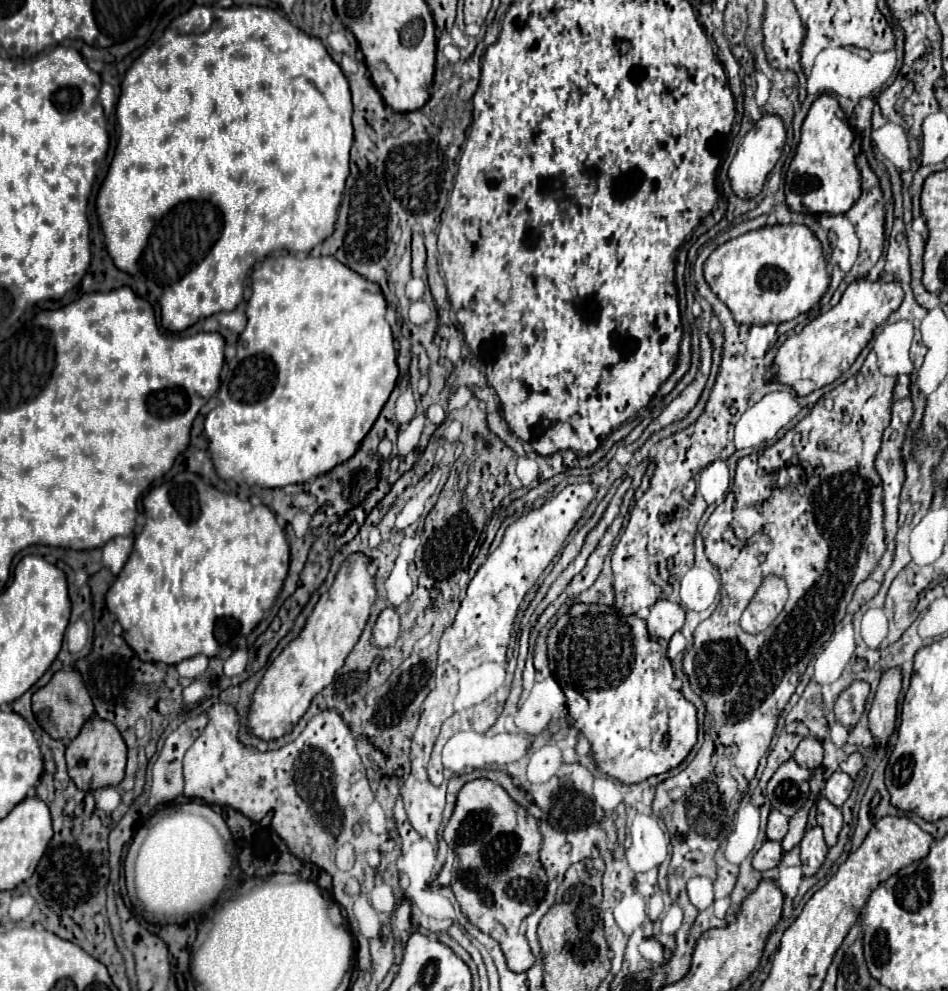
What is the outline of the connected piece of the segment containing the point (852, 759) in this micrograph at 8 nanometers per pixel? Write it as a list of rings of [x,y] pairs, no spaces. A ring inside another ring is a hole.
[[[853,752],[847,760],[843,760],[841,762],[841,770],[843,772],[847,772],[853,780],[857,778],[857,772],[863,768],[863,756],[859,754],[859,752]]]

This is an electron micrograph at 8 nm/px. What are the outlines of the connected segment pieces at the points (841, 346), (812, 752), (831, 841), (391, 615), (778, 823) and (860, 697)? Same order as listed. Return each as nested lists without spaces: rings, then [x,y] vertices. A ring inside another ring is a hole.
[[[855,280],[847,286],[837,306],[819,314],[799,334],[789,336],[783,342],[773,364],[775,378],[783,384],[793,386],[793,390],[799,396],[807,396],[809,392],[835,382],[845,370],[851,368],[859,352],[873,338],[875,328],[883,324],[889,318],[889,314],[901,306],[901,302],[903,290],[901,284],[895,280]]]
[[[805,738],[805,740],[797,746],[793,758],[795,758],[795,762],[797,762],[801,768],[815,770],[815,768],[819,768],[821,762],[823,762],[823,746],[821,746],[821,742],[815,740],[815,738]]]
[[[827,798],[819,800],[819,806],[817,806],[817,824],[825,832],[827,846],[835,846],[837,838],[839,838],[839,832],[843,828],[843,816],[841,816],[841,810],[835,808]]]
[[[385,608],[373,626],[373,640],[379,648],[387,648],[397,640],[397,636],[399,636],[399,616],[393,608]]]
[[[771,810],[771,814],[769,814],[769,824],[767,824],[767,838],[781,842],[781,840],[785,838],[787,830],[789,830],[789,818],[783,816],[783,814],[777,812],[777,810]]]
[[[853,682],[845,692],[839,694],[835,702],[835,716],[845,728],[853,728],[859,724],[861,714],[865,712],[865,702],[869,696],[867,682]]]

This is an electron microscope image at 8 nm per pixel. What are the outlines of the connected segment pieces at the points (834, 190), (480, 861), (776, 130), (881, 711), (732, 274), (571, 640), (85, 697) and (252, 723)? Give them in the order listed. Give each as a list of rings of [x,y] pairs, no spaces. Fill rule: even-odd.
[[[821,94],[805,122],[801,128],[801,140],[795,152],[795,158],[787,170],[787,180],[785,180],[785,194],[787,194],[787,204],[791,210],[805,210],[811,214],[845,214],[847,208],[851,208],[851,204],[855,204],[855,200],[859,200],[859,168],[855,164],[855,152],[851,148],[853,144],[853,130],[851,124],[847,122],[847,116],[843,114],[837,98],[829,96],[829,94]]]
[[[479,778],[467,782],[461,788],[457,796],[457,806],[453,810],[449,824],[445,826],[443,838],[455,852],[451,890],[455,892],[461,912],[469,918],[473,926],[477,926],[481,932],[487,932],[499,942],[511,972],[527,972],[535,964],[535,956],[529,948],[525,934],[521,934],[521,922],[531,912],[535,912],[535,908],[547,892],[547,872],[539,862],[543,836],[539,832],[537,818],[531,816],[521,804],[517,804],[499,784],[487,778]]]
[[[765,112],[755,124],[753,128],[745,134],[733,162],[729,168],[729,178],[731,178],[731,186],[737,192],[737,196],[741,198],[749,198],[749,196],[757,196],[767,180],[767,174],[773,170],[773,166],[777,164],[777,160],[783,154],[783,146],[787,140],[787,130],[783,126],[783,120],[779,120],[779,116]]]
[[[899,668],[887,670],[881,676],[875,702],[869,710],[869,730],[873,734],[875,746],[885,748],[897,720],[897,696],[901,692],[901,672]]]
[[[775,224],[745,232],[711,252],[705,264],[705,280],[719,300],[731,310],[737,324],[763,326],[769,322],[787,322],[811,310],[827,292],[831,274],[819,238],[805,224]]]
[[[575,604],[551,628],[549,648],[551,664],[555,664],[555,678],[567,696],[569,716],[575,720],[573,726],[591,742],[597,768],[603,774],[623,784],[639,784],[651,776],[677,768],[689,756],[699,732],[697,708],[685,700],[679,690],[671,688],[673,668],[667,656],[667,642],[649,638],[645,620],[621,616],[613,606]],[[555,632],[561,632],[557,644]]]
[[[71,670],[71,672],[57,672],[51,682],[45,688],[39,688],[33,694],[33,714],[39,722],[39,726],[55,740],[63,740],[65,744],[71,742],[79,730],[83,728],[83,724],[95,714],[95,706],[93,700],[79,676],[79,672]]]
[[[363,554],[349,556],[331,590],[319,598],[303,632],[287,644],[287,648],[273,660],[261,678],[247,716],[247,732],[263,742],[279,740],[291,734],[295,724],[311,706],[317,692],[333,682],[335,672],[345,664],[345,658],[357,644],[375,600],[373,574],[369,572],[371,558]]]

